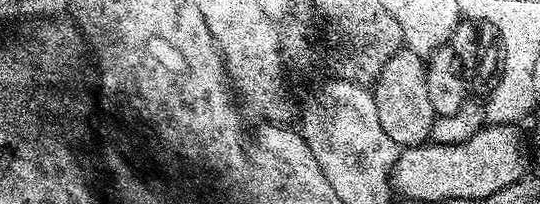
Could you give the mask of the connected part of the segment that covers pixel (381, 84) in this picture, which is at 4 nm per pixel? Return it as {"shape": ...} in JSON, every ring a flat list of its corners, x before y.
{"shape":[[402,47,381,71,381,77,375,82,372,93,379,110,379,120,383,122,383,130,387,130,391,140,402,149,415,148,432,137,433,124,438,115,433,109,431,90,428,89,427,64,418,52]]}

